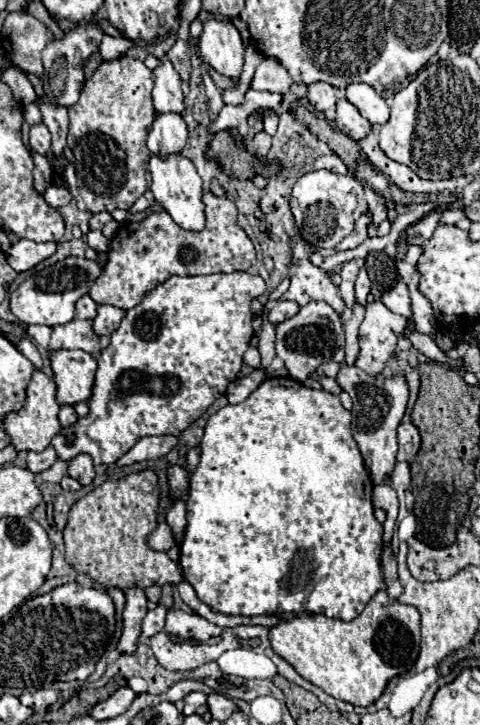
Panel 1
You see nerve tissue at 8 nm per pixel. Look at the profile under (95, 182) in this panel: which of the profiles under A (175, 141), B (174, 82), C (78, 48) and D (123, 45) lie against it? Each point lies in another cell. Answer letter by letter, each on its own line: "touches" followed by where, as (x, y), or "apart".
A: touches (147, 135)
B: touches (151, 92)
C: touches (78, 96)
D: touches (114, 58)

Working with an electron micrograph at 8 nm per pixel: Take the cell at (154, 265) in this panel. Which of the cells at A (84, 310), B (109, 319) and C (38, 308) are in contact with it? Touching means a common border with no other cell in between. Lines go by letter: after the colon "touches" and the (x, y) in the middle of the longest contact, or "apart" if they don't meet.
A: touches (92, 299)
B: touches (112, 305)
C: touches (96, 280)

